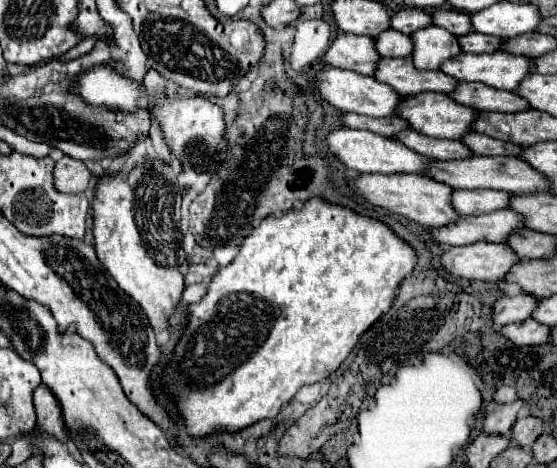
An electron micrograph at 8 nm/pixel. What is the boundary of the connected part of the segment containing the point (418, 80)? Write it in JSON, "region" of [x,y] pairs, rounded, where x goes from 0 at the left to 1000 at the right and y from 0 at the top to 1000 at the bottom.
{"region":[[[686,124],[671,158],[675,171],[700,179],[722,205],[743,205],[754,197],[797,197],[808,201],[822,184],[811,162],[779,150],[743,145],[743,132],[732,124]]]}

